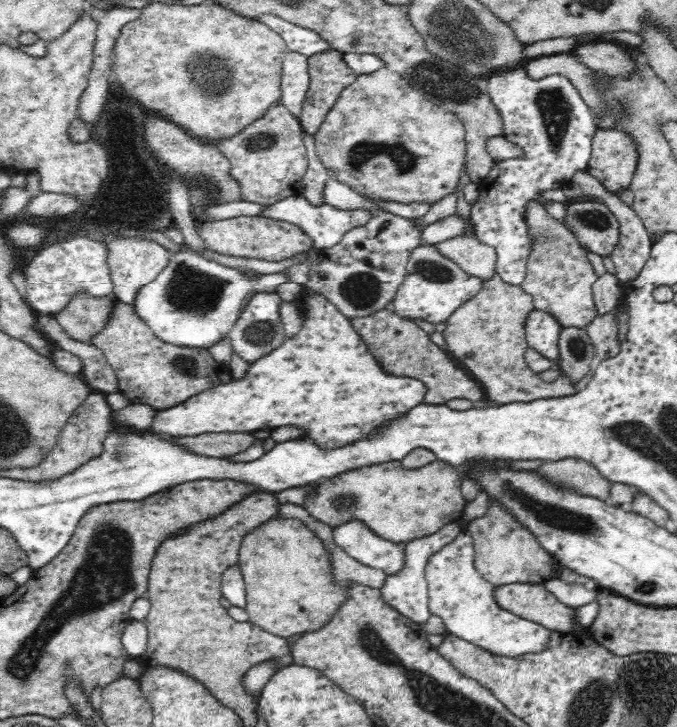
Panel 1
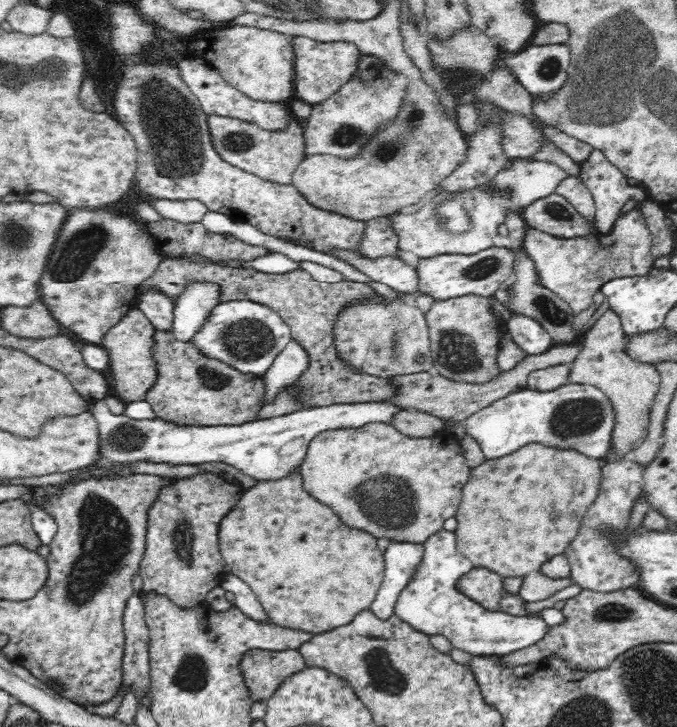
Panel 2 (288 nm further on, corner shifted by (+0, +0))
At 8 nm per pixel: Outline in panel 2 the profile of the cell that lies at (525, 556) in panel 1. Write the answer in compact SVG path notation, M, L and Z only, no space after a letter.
M528 444L504 458L486 460L472 468L466 486L462 488L462 502L456 512L458 526L456 546L462 556L472 560L474 568L488 568L504 578L522 578L518 596L524 602L540 602L554 596L558 590L574 584L572 578L552 580L542 574L542 566L556 554L564 554L566 546L578 534L586 512L598 498L602 482L602 466L576 450L556 450L544 444Z

